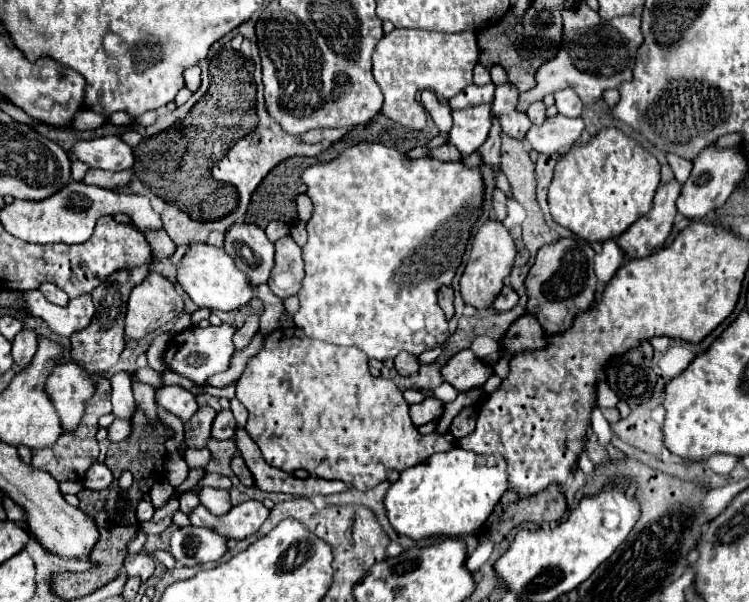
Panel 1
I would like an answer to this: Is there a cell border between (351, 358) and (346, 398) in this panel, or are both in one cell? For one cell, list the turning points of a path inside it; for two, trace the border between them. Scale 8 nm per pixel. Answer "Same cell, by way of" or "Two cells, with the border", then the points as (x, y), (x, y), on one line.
Same cell, by way of (340, 386)

